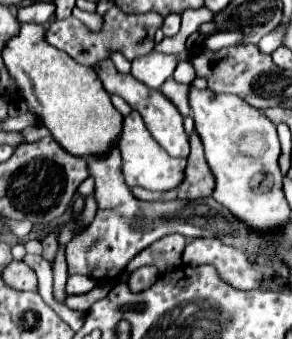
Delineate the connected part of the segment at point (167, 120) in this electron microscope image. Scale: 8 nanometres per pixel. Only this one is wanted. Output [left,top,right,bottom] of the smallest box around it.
[94,59,190,157]

